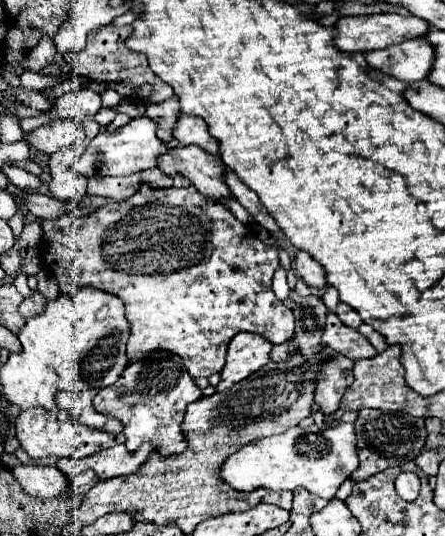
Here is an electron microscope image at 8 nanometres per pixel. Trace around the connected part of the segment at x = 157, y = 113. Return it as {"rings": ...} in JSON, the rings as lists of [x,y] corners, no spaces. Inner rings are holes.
{"rings":[[[172,95],[166,101],[160,103],[148,103],[146,105],[146,115],[158,123],[157,136],[162,141],[169,143],[173,139],[172,130],[174,123],[180,117],[180,105],[178,105],[178,97]]]}

